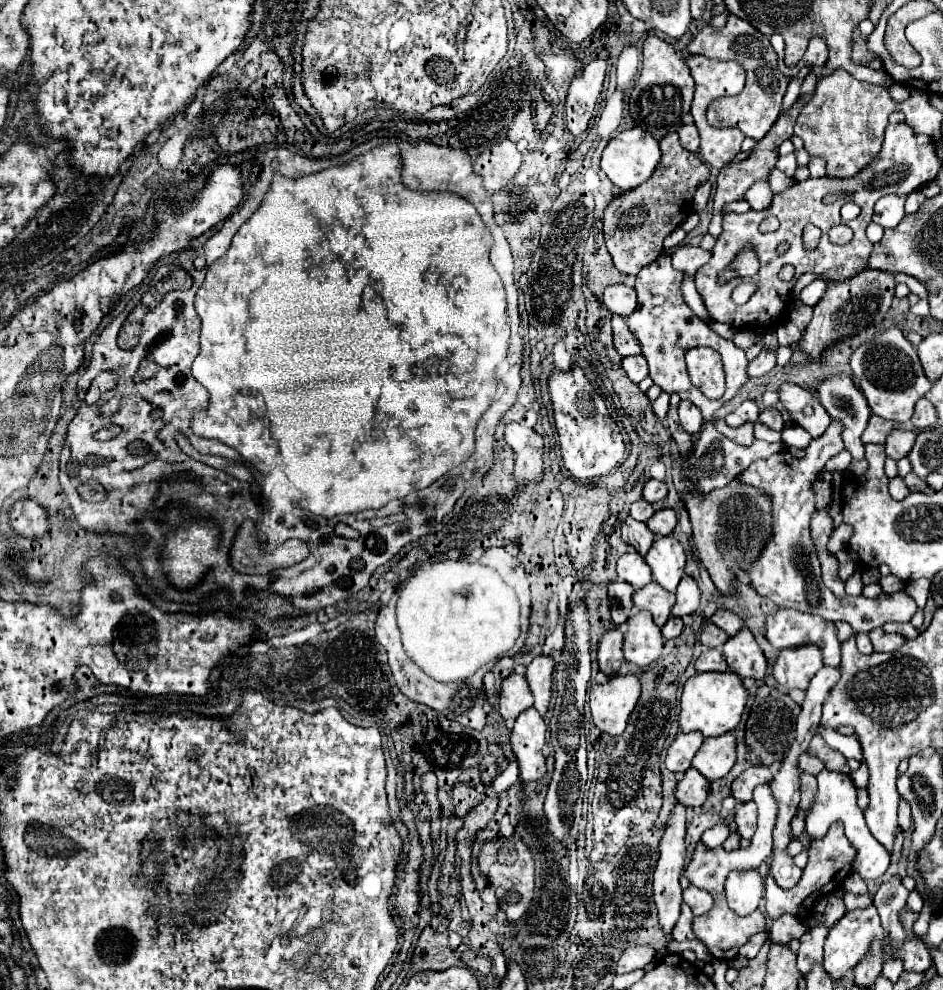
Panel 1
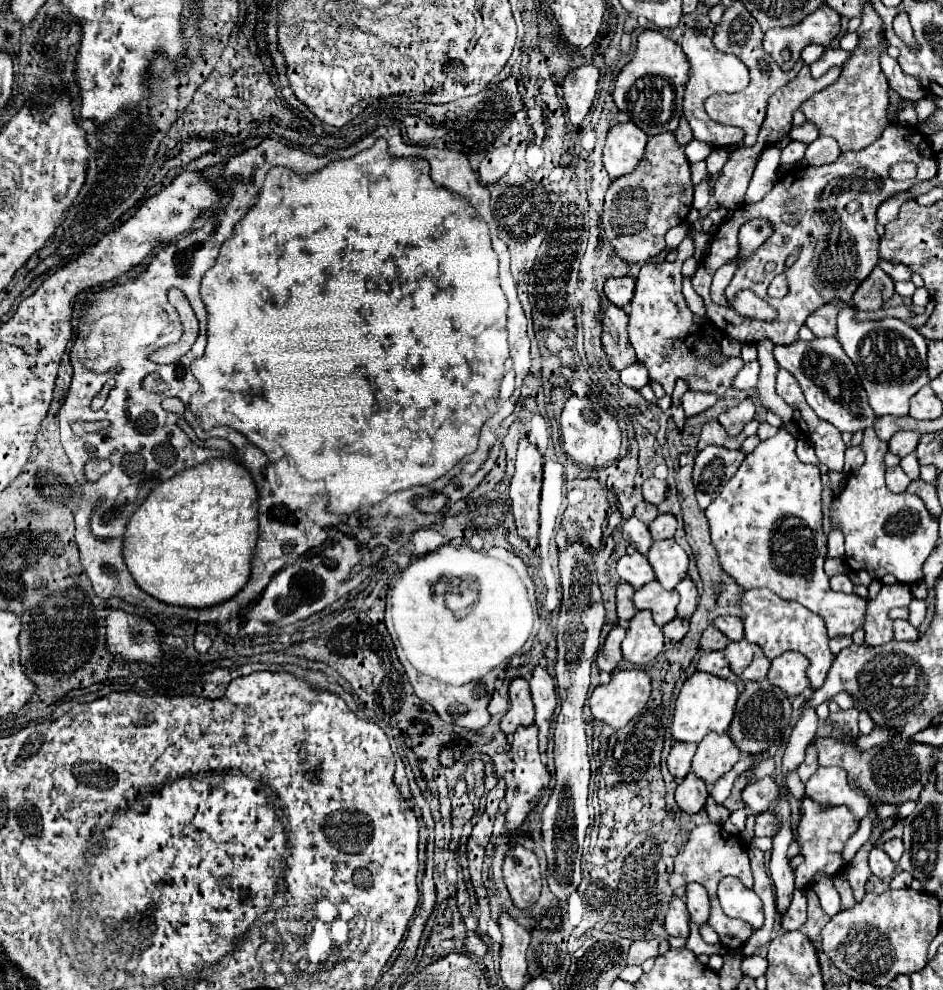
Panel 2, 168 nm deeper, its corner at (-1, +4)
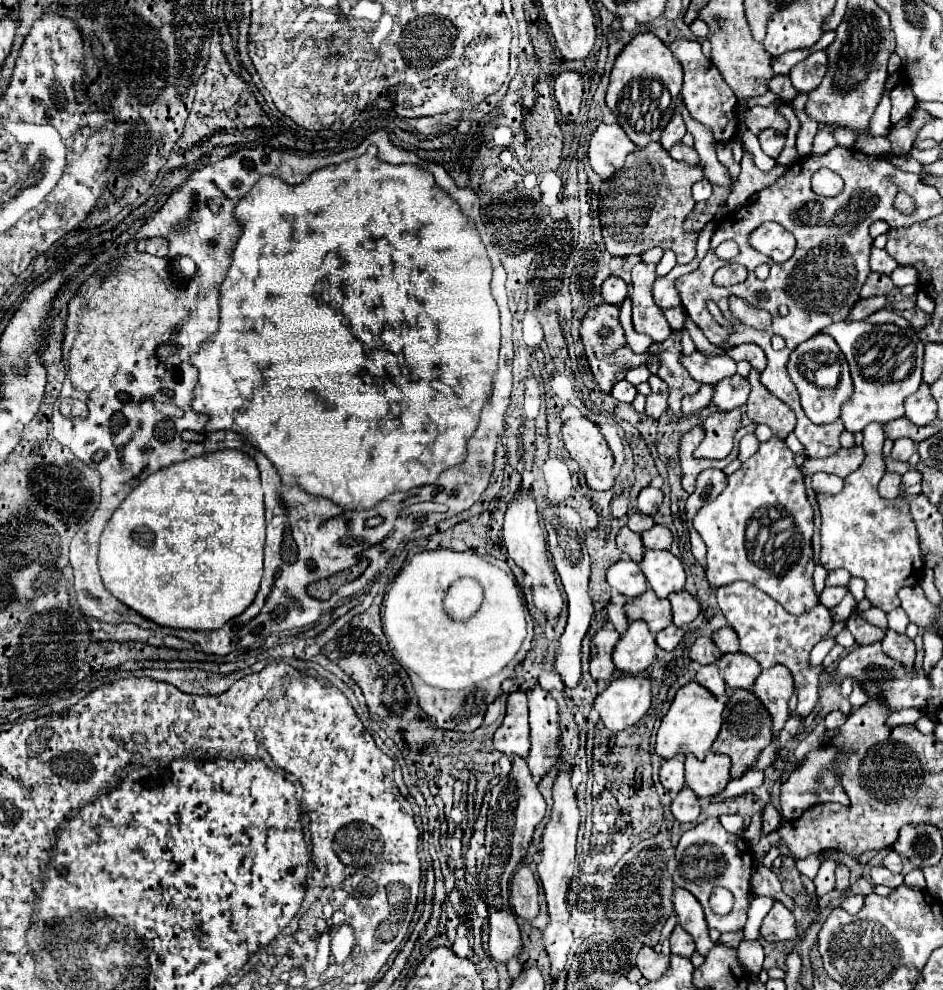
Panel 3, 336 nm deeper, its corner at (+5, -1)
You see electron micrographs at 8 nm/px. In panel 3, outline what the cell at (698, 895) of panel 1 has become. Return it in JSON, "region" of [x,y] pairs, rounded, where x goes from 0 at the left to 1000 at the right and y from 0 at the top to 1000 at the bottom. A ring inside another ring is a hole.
{"region":[[[716,897],[714,913],[716,913],[716,923],[720,927],[720,933],[735,945],[739,962],[743,966],[750,966],[752,960],[758,956],[758,952],[752,949],[752,937],[748,933],[743,913],[726,897]]]}

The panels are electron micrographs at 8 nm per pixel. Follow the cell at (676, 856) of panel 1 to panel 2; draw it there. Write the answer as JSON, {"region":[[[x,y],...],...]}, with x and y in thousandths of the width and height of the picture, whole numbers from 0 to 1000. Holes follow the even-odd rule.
{"region":[[[720,906],[712,908],[707,928],[705,928],[705,938],[714,946],[724,946],[724,948],[731,946],[731,930],[729,930],[729,918],[724,908]]]}

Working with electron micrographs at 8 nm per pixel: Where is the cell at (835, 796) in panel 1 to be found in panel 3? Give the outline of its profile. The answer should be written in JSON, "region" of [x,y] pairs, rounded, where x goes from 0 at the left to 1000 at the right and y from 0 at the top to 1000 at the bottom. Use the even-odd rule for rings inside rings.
{"region":[[[926,875],[924,877],[924,889],[928,893],[936,893],[936,895],[943,895],[943,897],[951,897],[951,895],[958,893],[958,885],[943,881],[938,875]]]}

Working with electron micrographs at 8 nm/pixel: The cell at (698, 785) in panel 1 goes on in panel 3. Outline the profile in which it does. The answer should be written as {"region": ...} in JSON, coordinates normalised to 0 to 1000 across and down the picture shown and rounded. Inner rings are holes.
{"region":[[[724,796],[712,810],[712,820],[720,830],[737,830],[741,824],[741,806],[731,796]]]}

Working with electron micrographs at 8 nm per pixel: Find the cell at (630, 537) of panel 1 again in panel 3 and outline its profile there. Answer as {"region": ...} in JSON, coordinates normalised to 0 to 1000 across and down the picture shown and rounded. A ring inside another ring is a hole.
{"region":[[[665,531],[659,533],[659,537],[654,539],[654,554],[656,554],[659,558],[663,558],[663,560],[665,560],[669,566],[673,566],[673,568],[680,568],[682,558],[684,558],[682,547],[680,547],[680,541],[678,541],[676,537],[667,535]]]}

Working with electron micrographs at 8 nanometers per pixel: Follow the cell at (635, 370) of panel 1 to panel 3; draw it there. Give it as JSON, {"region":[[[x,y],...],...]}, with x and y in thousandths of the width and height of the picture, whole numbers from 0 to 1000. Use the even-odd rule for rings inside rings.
{"region":[[[659,384],[659,386],[654,386],[654,388],[650,390],[648,398],[650,398],[656,406],[671,406],[671,402],[676,400],[676,392],[673,392],[669,386]]]}

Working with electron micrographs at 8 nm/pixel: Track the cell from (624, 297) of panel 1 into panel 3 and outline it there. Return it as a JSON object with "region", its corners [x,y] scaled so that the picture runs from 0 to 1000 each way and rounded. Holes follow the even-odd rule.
{"region":[[[648,279],[648,281],[644,281],[642,285],[639,285],[639,289],[637,289],[637,299],[639,299],[639,303],[644,305],[644,307],[659,307],[663,301],[665,301],[665,287],[659,283],[659,281],[654,281],[654,279]]]}

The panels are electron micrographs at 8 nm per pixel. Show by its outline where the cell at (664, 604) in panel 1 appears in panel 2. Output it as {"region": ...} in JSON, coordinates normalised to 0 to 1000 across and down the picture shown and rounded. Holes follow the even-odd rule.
{"region":[[[699,587],[686,589],[682,595],[676,595],[671,601],[671,609],[676,615],[688,615],[692,619],[692,625],[699,633],[709,629],[712,625],[718,623],[718,609],[720,609],[720,599],[718,597],[707,597],[699,591]]]}

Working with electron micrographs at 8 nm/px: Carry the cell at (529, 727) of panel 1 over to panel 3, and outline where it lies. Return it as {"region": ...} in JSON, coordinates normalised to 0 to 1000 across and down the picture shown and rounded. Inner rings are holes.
{"region":[[[544,766],[544,776],[531,792],[521,798],[521,810],[516,820],[516,842],[514,842],[514,859],[516,865],[512,869],[512,877],[508,883],[508,901],[519,919],[519,964],[527,974],[538,974],[542,968],[550,968],[555,960],[552,941],[546,929],[546,923],[540,913],[540,891],[542,885],[559,863],[559,855],[563,851],[567,834],[578,824],[578,806],[574,804],[569,790],[561,782],[557,766]]]}

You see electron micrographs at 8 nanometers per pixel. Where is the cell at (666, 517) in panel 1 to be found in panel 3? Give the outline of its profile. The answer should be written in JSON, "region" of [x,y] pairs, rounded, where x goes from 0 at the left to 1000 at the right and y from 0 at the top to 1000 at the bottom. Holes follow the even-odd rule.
{"region":[[[695,529],[690,535],[686,535],[682,541],[682,552],[684,554],[692,554],[692,556],[707,556],[712,552],[712,535],[707,531]]]}

